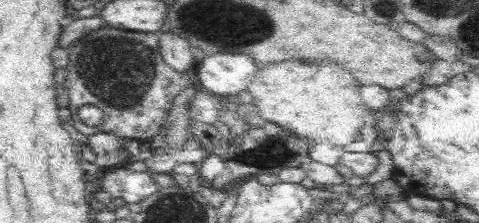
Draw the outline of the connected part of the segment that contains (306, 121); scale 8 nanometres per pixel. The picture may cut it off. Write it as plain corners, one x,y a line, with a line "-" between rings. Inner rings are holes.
292,61
270,65
256,71
255,80
248,86
247,92
253,99
258,117
294,133
298,140
304,142
328,141
342,147
353,143
360,133
360,126
364,125
366,105
358,93
358,85
352,81
352,74
347,69
340,69
338,65
320,65
320,69
300,69
300,65
292,65

